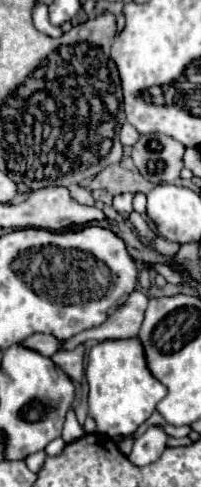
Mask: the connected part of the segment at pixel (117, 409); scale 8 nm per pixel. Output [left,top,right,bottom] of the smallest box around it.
[86,338,166,436]

